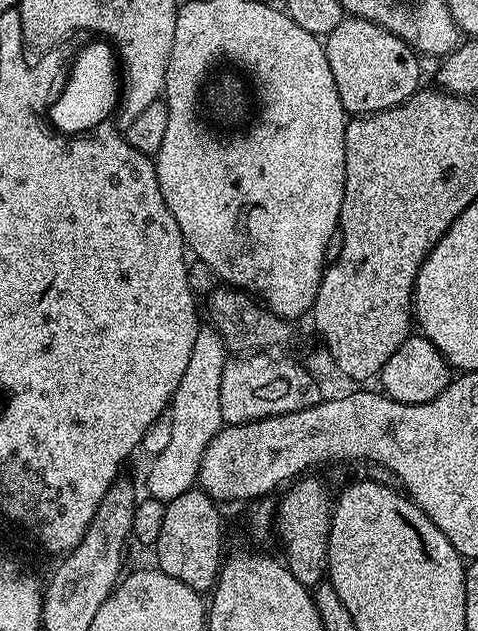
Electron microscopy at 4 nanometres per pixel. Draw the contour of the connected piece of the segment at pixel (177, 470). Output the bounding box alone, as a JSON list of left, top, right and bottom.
[146,326,227,503]

